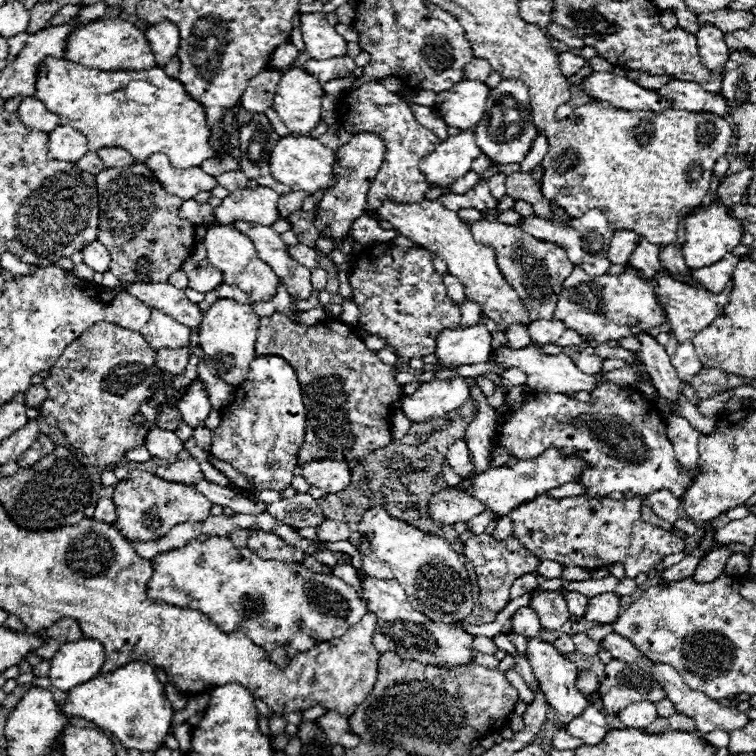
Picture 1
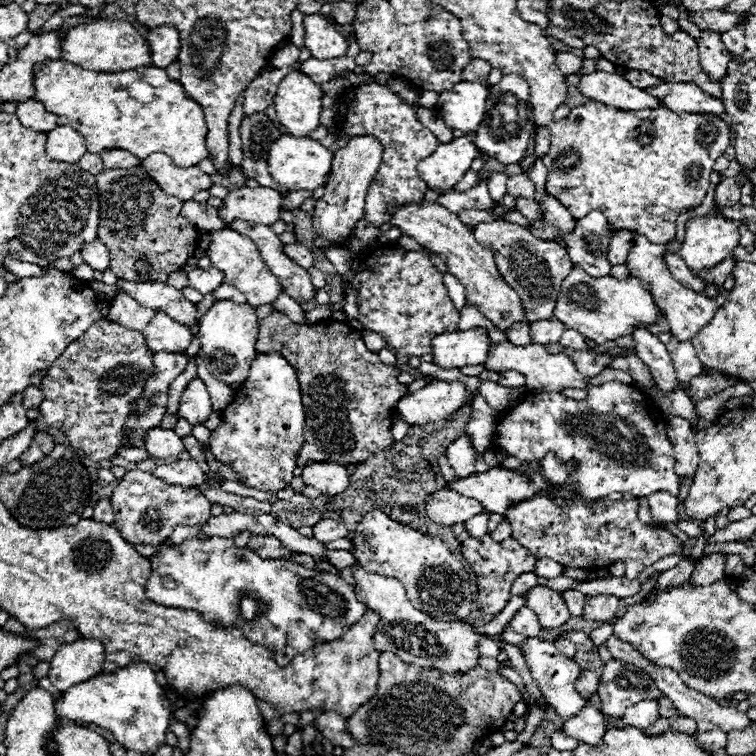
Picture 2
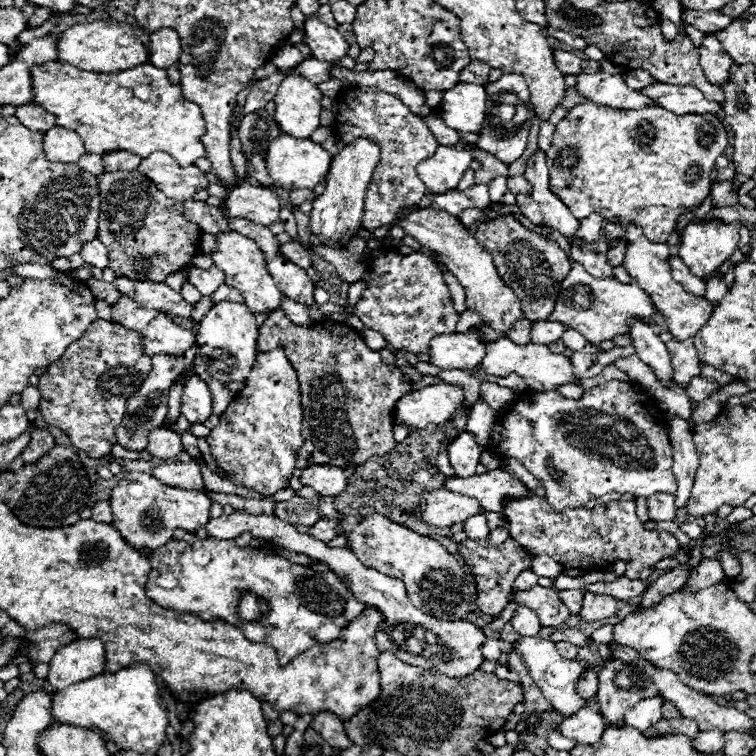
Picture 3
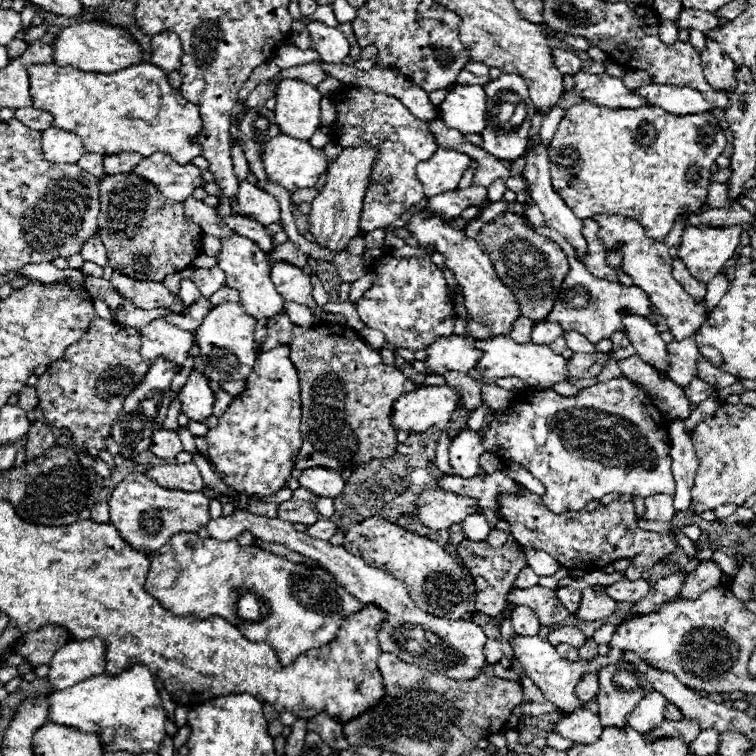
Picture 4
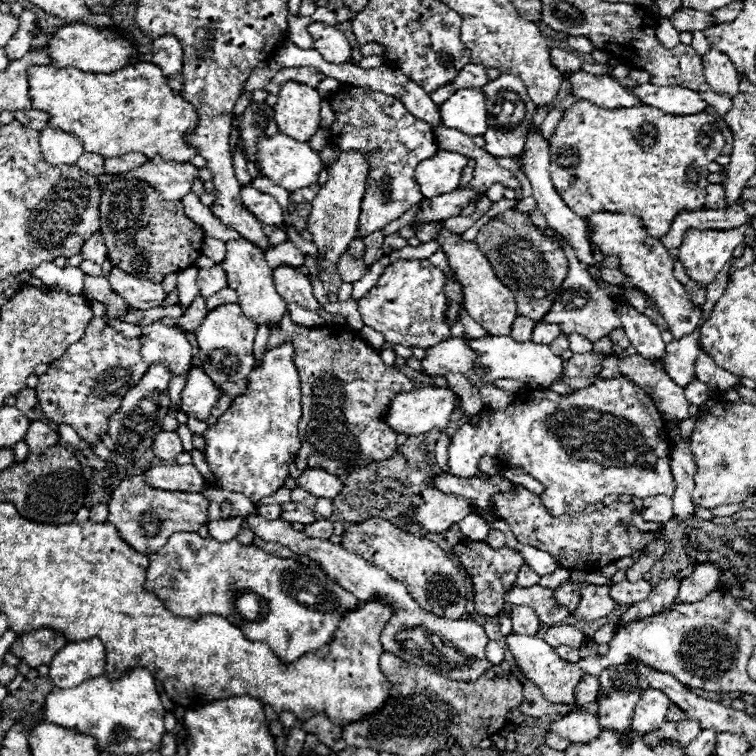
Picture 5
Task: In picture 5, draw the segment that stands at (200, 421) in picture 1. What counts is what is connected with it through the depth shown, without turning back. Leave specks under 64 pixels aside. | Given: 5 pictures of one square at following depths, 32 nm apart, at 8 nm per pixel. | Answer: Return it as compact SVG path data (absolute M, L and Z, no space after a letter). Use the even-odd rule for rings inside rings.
M194 366L188 374L188 382L182 390L182 406L184 414L194 414L200 420L210 416L210 410L216 406L222 390L206 376L206 372Z

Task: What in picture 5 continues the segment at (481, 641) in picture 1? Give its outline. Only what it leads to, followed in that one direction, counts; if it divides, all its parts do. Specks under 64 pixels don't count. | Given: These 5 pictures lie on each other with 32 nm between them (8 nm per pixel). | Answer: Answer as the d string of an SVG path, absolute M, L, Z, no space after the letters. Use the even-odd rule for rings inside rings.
M490 640L488 642L488 646L486 646L486 656L488 656L488 660L494 664L494 666L498 666L498 664L502 664L504 662L504 650L502 650L502 646L498 644L498 642L494 642L494 640Z

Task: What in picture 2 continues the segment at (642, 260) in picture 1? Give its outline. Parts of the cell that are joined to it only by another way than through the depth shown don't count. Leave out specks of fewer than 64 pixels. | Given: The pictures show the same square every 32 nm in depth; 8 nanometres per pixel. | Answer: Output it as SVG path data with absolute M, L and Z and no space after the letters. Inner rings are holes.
M630 230L634 232L634 244L632 244L632 252L628 252L628 258L626 258L626 268L632 276L636 276L638 280L642 280L642 284L646 284L646 288L650 288L652 296L654 296L654 302L658 304L658 308L662 308L662 314L670 326L670 334L682 342L682 340L690 340L694 338L716 314L716 310L722 306L722 302L725 301L726 294L730 293L734 286L733 275L730 274L724 284L725 292L714 300L710 300L706 294L696 294L688 288L684 288L680 282L676 282L672 276L670 276L670 270L664 262L664 254L666 254L666 246L664 244L652 244L648 242L646 236L638 234L636 230Z

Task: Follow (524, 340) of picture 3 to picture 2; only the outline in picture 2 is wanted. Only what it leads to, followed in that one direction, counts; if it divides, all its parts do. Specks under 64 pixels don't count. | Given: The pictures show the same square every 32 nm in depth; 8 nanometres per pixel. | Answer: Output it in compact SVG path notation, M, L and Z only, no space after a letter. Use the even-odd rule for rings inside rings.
M516 322L506 330L506 338L516 346L530 344L530 322Z

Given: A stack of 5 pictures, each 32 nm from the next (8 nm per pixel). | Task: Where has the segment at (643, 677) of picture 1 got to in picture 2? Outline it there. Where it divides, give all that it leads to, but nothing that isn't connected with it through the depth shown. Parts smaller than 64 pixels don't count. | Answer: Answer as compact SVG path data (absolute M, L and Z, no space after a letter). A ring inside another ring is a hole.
M610 660L602 668L598 698L602 704L600 712L610 720L620 720L630 704L636 704L638 700L662 698L662 692L640 668L622 660Z

